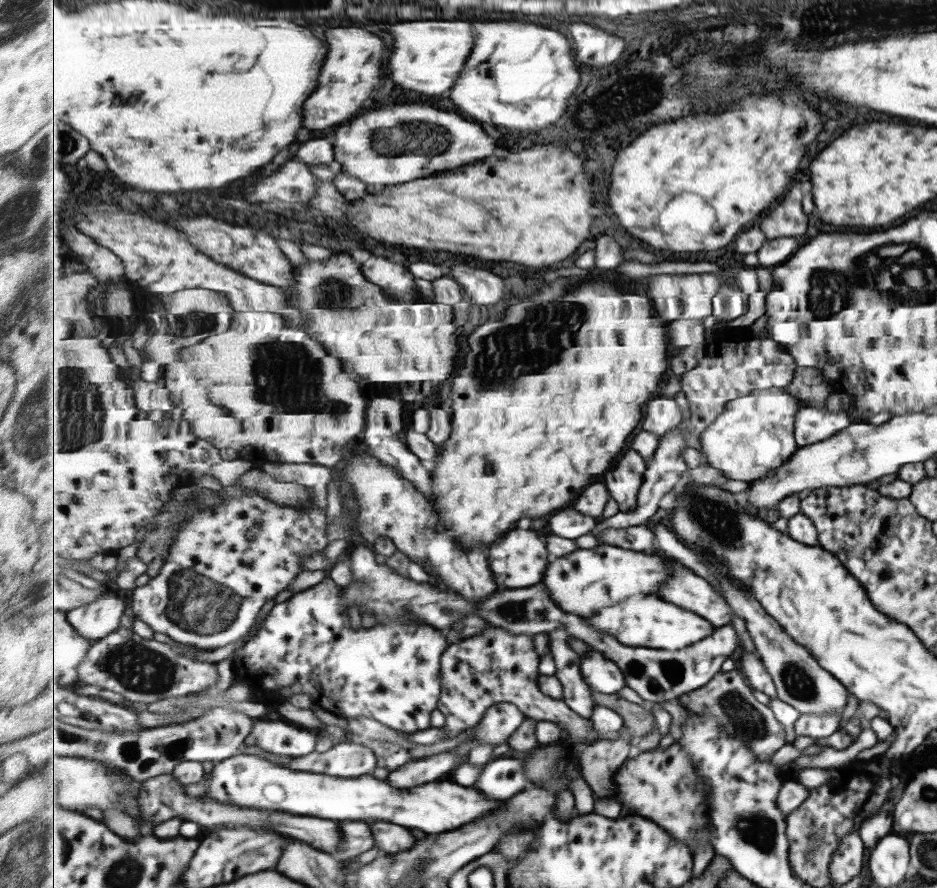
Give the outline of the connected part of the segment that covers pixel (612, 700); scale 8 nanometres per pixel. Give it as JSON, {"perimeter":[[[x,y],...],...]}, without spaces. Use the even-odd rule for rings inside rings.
{"perimeter":[[[591,687],[593,698],[599,706],[607,706],[617,712],[624,719],[627,729],[633,732],[635,738],[644,737],[656,726],[655,716],[640,704],[631,702],[617,693],[614,695],[597,691]]]}

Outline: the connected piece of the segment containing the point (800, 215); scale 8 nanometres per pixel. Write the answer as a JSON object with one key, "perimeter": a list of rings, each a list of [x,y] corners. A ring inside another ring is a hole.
{"perimeter":[[[801,184],[791,188],[783,199],[769,210],[765,216],[763,233],[768,239],[785,238],[785,236],[803,236],[809,228],[809,218],[803,212],[803,192]]]}

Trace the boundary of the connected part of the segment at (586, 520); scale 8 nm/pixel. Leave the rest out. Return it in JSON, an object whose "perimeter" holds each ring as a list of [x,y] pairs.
{"perimeter":[[[577,509],[563,510],[551,518],[551,528],[555,534],[565,536],[565,538],[581,538],[589,532],[593,533],[593,528],[597,528],[599,520],[587,516]]]}

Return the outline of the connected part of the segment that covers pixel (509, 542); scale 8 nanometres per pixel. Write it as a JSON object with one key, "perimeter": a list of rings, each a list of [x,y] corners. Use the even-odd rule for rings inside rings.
{"perimeter":[[[511,530],[507,534],[507,538],[503,536],[503,540],[497,542],[497,546],[491,546],[489,554],[491,554],[489,556],[491,568],[495,570],[497,582],[507,588],[527,588],[527,586],[539,584],[545,576],[547,566],[549,566],[547,544],[533,530]]]}

